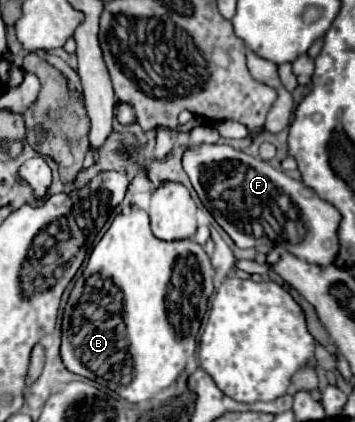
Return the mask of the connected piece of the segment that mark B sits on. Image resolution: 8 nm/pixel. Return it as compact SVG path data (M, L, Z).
M127 210L127 212L117 214L111 228L105 232L101 242L93 248L93 252L89 256L89 262L87 262L87 268L85 268L83 276L77 280L77 284L75 284L71 296L69 296L65 316L63 316L63 344L61 344L61 358L63 358L65 368L69 368L69 372L73 372L73 374L85 376L85 378L89 378L89 380L93 380L101 386L107 386L109 390L117 392L127 402L149 400L153 394L157 394L157 392L165 390L167 386L171 386L179 378L179 374L185 370L189 356L195 354L201 316L207 310L207 298L211 296L211 292L213 292L213 266L209 262L209 256L205 254L205 250L197 242L193 242L193 240L165 242L165 240L155 238L151 234L151 228L149 228L149 216L143 210Z

